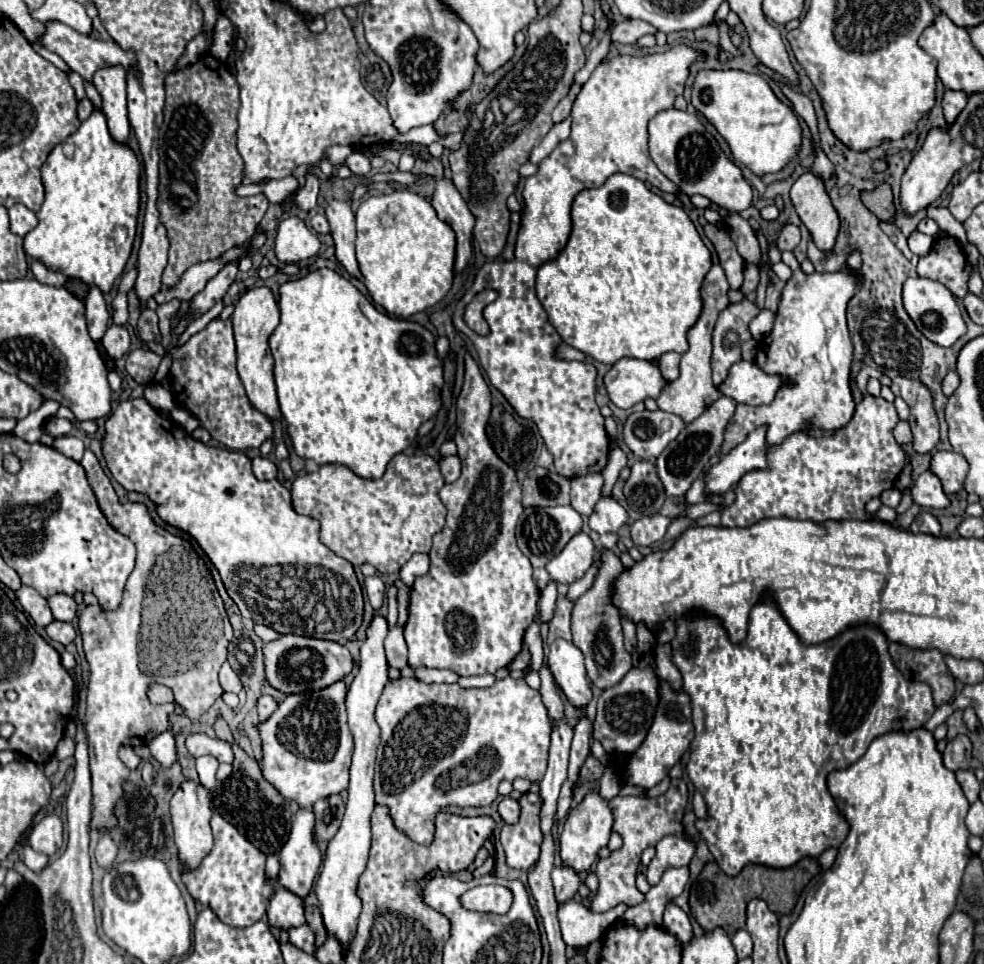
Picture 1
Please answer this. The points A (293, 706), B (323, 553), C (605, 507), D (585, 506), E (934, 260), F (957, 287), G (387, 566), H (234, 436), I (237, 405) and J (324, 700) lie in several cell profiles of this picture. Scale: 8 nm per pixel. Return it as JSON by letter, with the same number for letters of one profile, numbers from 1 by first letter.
{"A":1,"B":2,"C":3,"D":4,"E":5,"F":5,"G":6,"H":7,"I":7,"J":1}

